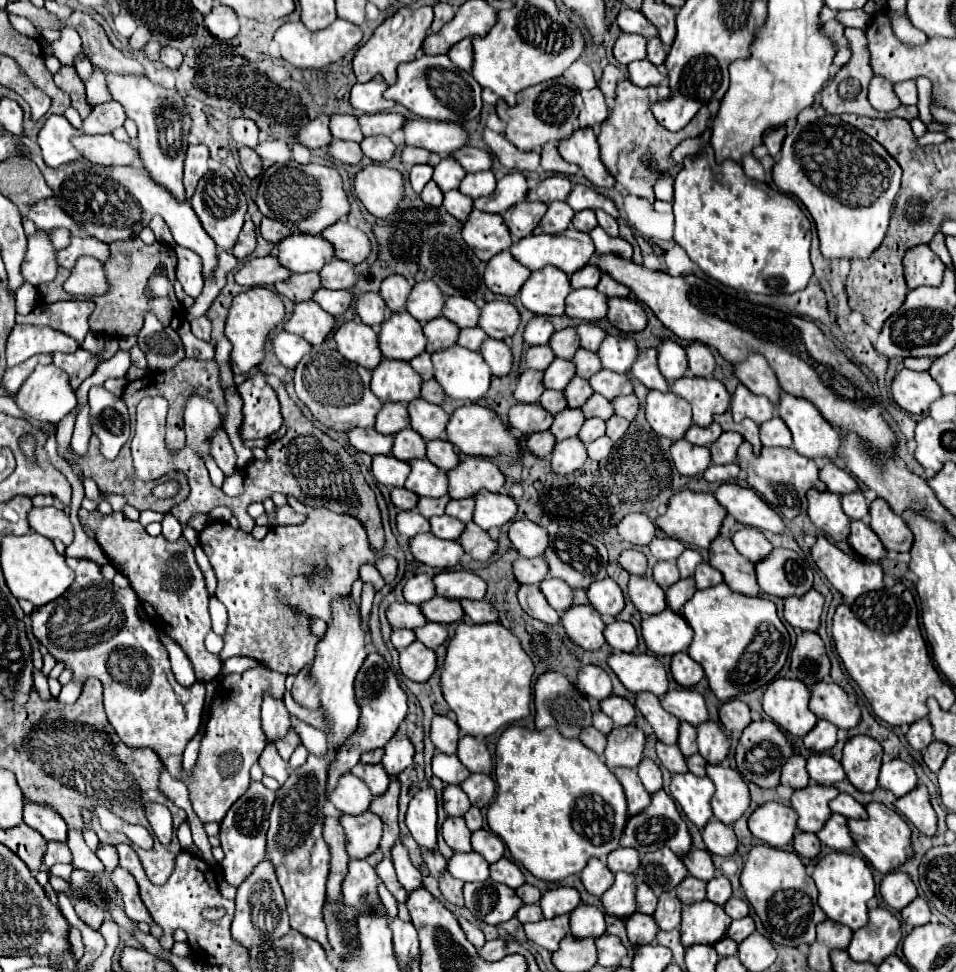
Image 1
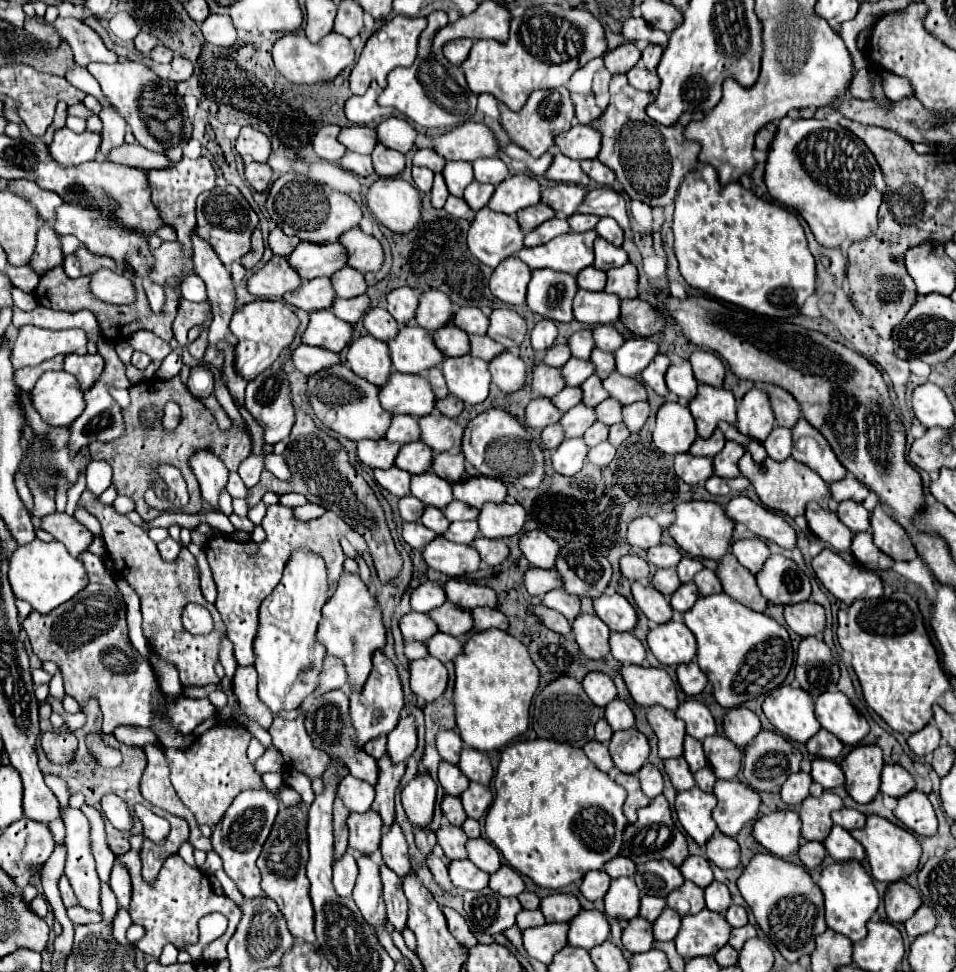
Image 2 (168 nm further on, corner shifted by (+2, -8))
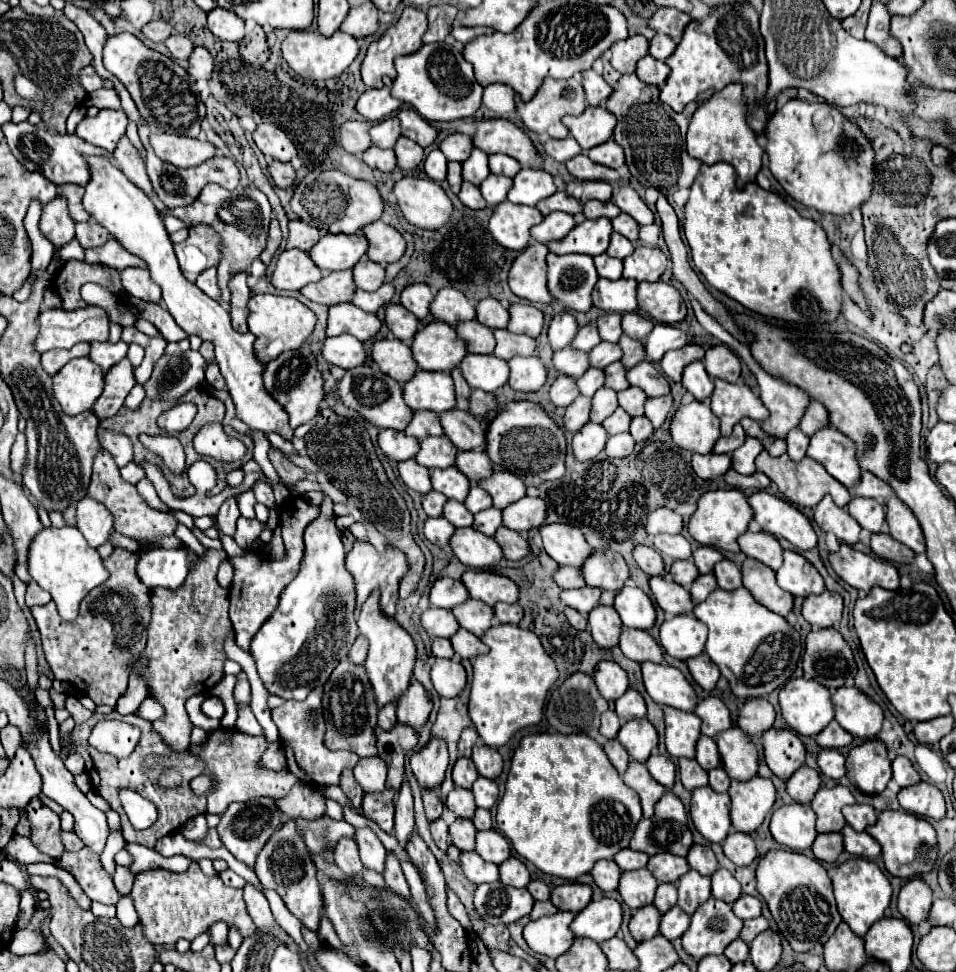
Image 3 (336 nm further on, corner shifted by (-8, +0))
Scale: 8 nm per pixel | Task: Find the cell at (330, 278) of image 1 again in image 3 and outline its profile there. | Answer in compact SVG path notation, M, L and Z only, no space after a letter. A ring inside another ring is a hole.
M362 256L358 260L358 264L354 266L354 282L356 282L358 288L374 292L384 282L384 266L380 266L380 264L368 260L366 256Z

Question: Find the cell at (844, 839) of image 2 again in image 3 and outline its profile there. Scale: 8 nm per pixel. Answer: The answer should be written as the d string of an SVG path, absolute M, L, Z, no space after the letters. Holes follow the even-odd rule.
M844 826L840 834L844 838L844 850L852 852L852 856L874 858L880 854L880 844L870 834L856 832L854 828L848 828L848 826Z

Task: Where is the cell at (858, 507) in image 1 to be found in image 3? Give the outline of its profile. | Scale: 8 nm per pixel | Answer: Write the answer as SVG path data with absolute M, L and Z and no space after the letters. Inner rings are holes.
M856 496L848 504L848 512L862 528L866 528L870 532L880 532L882 522L884 522L884 508L878 500Z

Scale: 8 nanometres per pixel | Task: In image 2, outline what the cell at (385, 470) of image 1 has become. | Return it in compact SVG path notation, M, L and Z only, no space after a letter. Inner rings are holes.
M392 466L388 470L374 470L374 478L382 488L386 488L390 494L398 498L404 498L406 494L410 494L410 478L412 478L410 472L404 472Z

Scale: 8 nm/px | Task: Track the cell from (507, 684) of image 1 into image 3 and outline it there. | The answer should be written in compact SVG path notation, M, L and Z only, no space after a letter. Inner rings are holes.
M498 624L488 628L480 640L490 646L490 652L476 656L472 662L474 676L468 712L482 742L498 748L504 746L514 732L542 720L544 700L558 678L558 670L554 660L544 652L536 634L530 630Z

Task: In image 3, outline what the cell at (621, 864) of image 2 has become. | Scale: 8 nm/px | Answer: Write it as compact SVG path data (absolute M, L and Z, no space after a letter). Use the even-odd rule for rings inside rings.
M624 848L620 850L616 856L614 856L616 864L626 872L626 870L638 870L638 868L646 868L648 864L648 854L644 852L636 852L636 850L630 850L630 848Z

